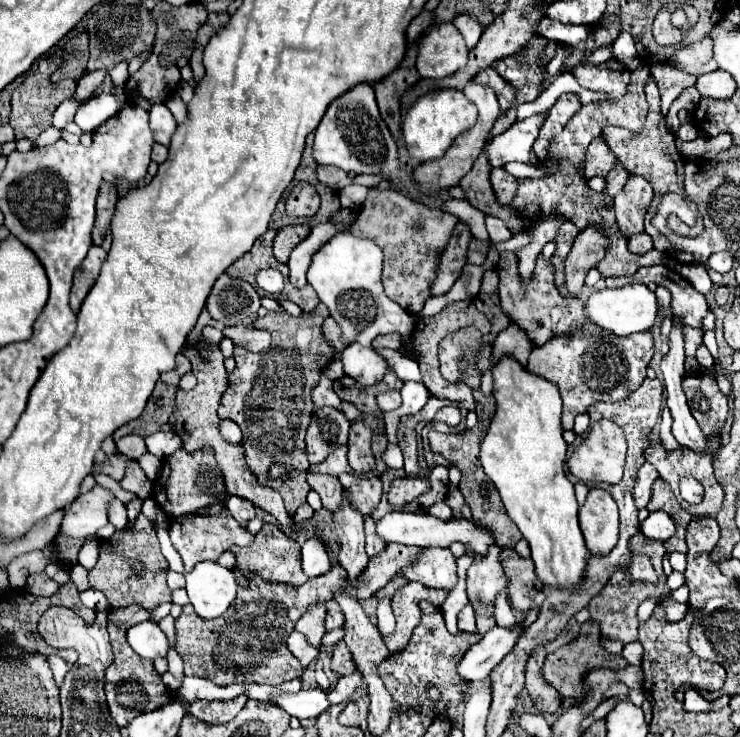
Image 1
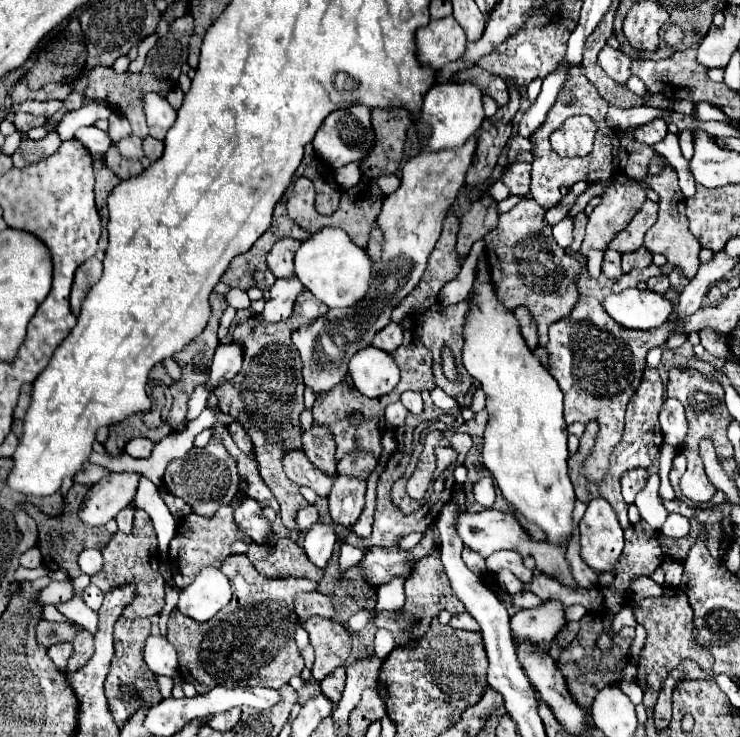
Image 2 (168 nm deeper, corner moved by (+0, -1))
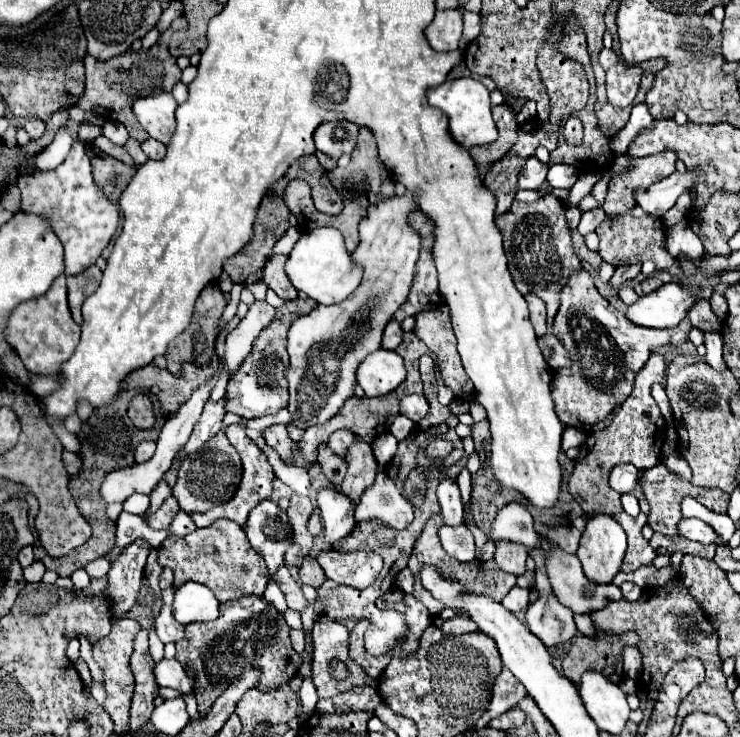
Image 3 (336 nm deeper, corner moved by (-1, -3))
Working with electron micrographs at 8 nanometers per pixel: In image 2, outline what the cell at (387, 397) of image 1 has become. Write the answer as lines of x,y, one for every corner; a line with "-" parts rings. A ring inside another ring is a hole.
400,401
386,407
386,423
388,423
390,427
402,425
404,419
406,419
406,415
408,415
408,411
406,411
406,407
404,407

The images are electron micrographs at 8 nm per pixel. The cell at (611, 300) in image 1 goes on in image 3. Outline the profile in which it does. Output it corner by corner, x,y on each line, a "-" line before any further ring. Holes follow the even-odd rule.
665,283
661,289
641,295
627,307
625,317
641,327
669,329
677,327
693,303
693,293
679,283

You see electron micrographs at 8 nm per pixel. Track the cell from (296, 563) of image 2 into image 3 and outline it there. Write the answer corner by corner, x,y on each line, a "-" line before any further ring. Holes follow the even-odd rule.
307,555
301,565
303,565
303,567
299,567
299,579
301,579
303,583
313,585
313,587
319,587
319,585
325,581
325,573
323,573
321,565
317,563
317,559
313,559
311,555

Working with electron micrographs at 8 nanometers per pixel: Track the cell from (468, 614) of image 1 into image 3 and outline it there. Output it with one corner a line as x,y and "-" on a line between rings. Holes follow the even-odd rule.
453,617
453,619
447,619
441,627
445,633
451,633
451,635
463,635
463,633
475,633
477,627
471,619
461,619
461,617

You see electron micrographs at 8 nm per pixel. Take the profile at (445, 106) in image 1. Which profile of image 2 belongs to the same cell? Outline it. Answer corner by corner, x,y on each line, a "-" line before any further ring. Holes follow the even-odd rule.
438,83
434,85
422,105
422,113
418,119
418,127
432,127
432,135
428,139
422,139
424,151
440,151
450,147
460,147
466,143
472,135
478,133
482,121
484,121
484,107
482,107
482,91
476,85
470,83

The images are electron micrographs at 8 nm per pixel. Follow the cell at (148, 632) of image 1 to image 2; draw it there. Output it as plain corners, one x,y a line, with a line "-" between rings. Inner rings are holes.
150,635
144,645
144,661
154,675
176,677
178,675
178,655
170,641
160,635

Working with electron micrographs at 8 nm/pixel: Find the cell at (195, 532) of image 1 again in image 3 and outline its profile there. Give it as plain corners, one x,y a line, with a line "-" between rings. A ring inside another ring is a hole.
219,519
213,525
197,529
185,537
169,537
159,549
159,565
173,569
175,589
185,585
187,581
197,581
211,587
221,603
249,593
263,595
269,581
261,555
247,543
243,529
229,519

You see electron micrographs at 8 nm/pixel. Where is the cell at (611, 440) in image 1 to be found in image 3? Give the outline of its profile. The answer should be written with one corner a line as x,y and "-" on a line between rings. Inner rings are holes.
587,271
573,275
561,293
561,307
553,321
553,333
571,357
571,365
555,371
551,383
561,422
567,427
593,433
609,427
615,411
631,395
633,381
651,353
659,345
683,345
691,327
689,319
683,319
675,329
647,329
633,325
619,309
597,293

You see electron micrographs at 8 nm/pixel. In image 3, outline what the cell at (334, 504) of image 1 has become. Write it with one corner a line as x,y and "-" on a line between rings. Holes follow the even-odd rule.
271,425
263,431
263,437
267,441
267,445
271,445
281,459
287,465
293,465
293,455
297,453
297,443
287,435
287,427
285,425

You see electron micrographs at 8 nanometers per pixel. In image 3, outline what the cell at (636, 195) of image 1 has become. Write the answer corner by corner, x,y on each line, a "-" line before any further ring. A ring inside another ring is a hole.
635,207
633,211
621,215
619,219
611,221
609,225
599,227
599,231
595,231
599,235
599,255
609,261
611,265
631,265
631,263
643,263
647,259
651,259
657,269
669,269
671,265
675,265
675,257
671,257
665,249
663,249
663,239
665,239
665,229
659,223
659,219
655,215
647,215
641,207

